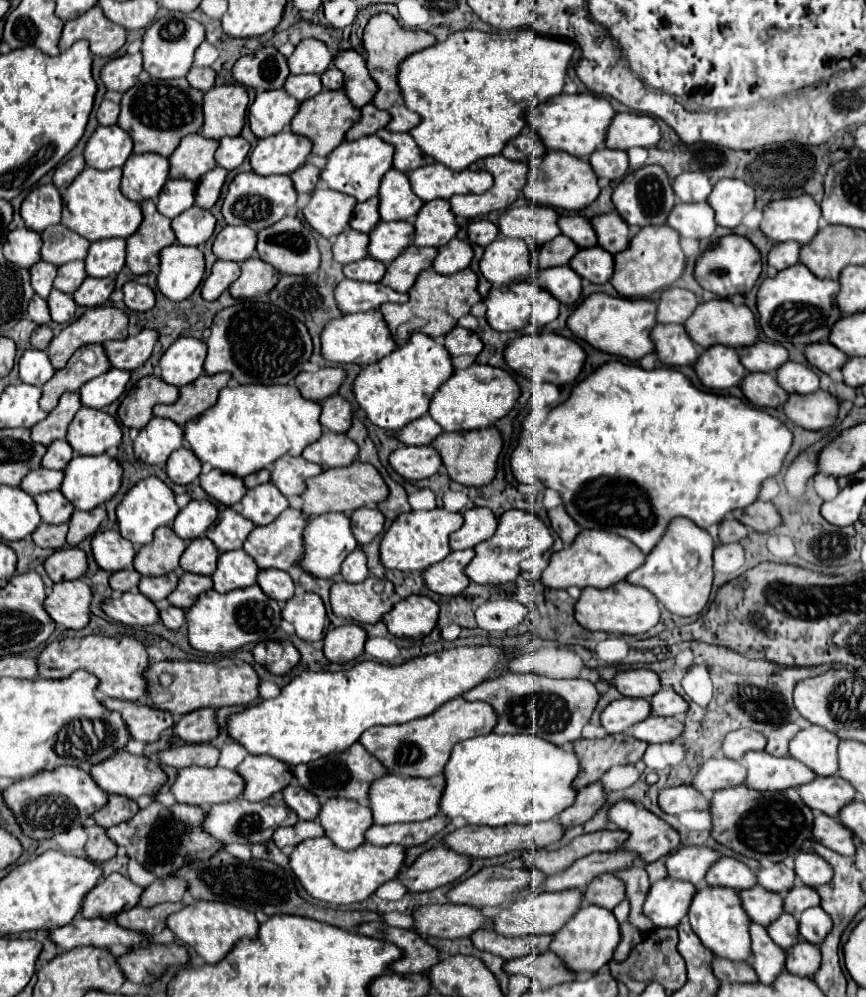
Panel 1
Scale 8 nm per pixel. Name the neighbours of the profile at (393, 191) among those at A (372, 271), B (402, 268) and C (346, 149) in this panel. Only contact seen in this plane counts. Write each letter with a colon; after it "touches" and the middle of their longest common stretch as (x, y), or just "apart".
A: apart
B: apart
C: touches (382, 179)

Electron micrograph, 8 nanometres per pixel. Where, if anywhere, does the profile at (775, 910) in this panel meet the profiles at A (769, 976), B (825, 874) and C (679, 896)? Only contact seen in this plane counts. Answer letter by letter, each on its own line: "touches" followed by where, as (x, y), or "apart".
A: touches (759, 924)
B: apart
C: apart

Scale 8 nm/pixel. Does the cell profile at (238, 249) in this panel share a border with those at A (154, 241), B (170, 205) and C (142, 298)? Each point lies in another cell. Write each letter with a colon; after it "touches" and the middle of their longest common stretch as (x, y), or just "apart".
A: apart
B: apart
C: apart

